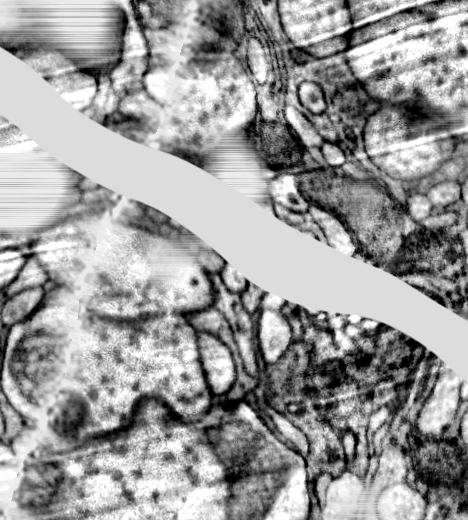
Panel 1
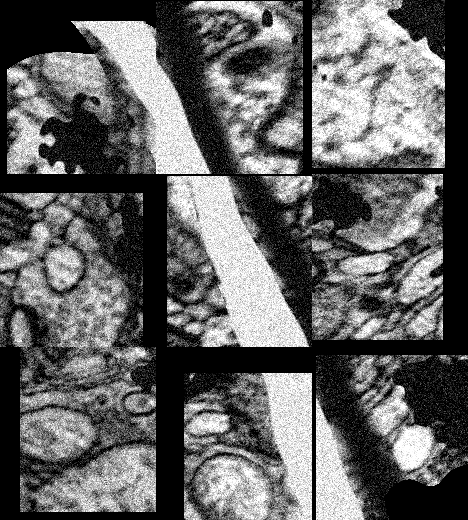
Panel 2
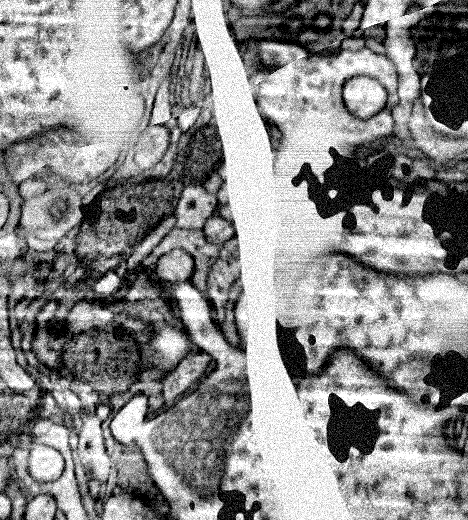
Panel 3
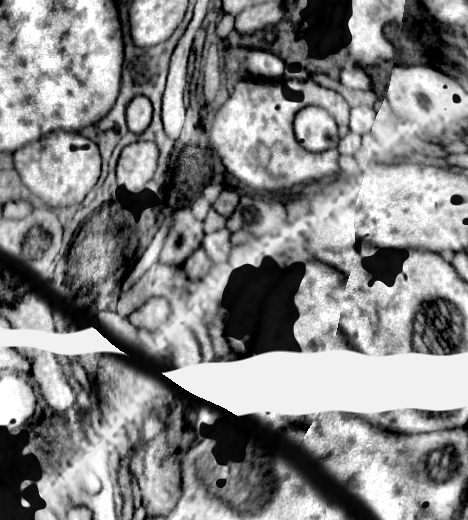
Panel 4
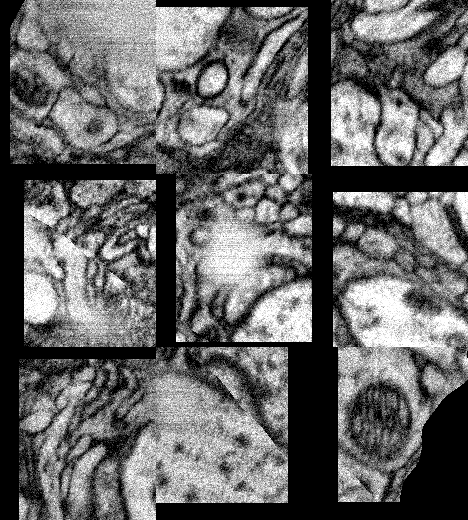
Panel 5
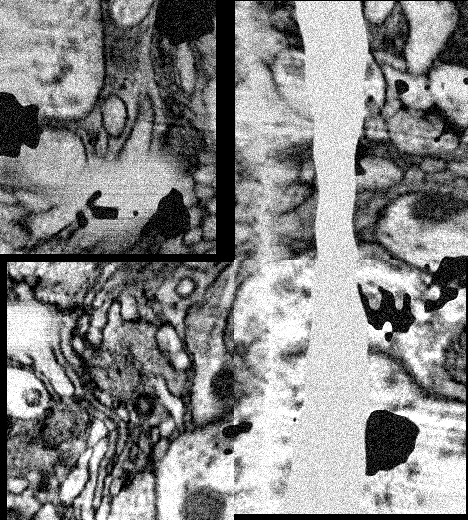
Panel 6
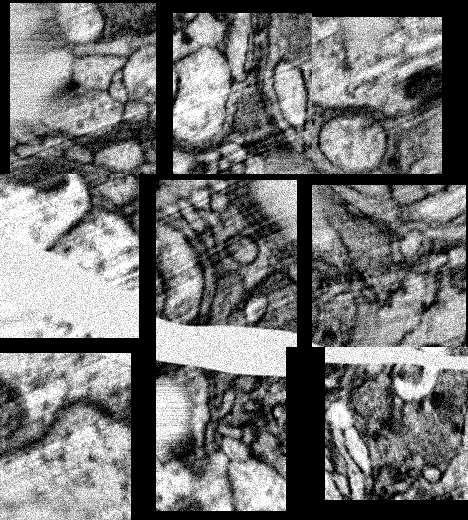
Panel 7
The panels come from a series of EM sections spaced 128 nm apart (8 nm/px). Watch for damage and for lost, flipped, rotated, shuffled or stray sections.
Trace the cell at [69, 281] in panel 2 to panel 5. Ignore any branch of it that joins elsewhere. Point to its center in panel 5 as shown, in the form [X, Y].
[395, 144]

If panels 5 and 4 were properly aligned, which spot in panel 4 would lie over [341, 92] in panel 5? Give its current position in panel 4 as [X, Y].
[248, 96]

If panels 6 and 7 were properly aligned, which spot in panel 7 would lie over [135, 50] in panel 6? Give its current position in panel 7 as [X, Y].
[298, 40]

